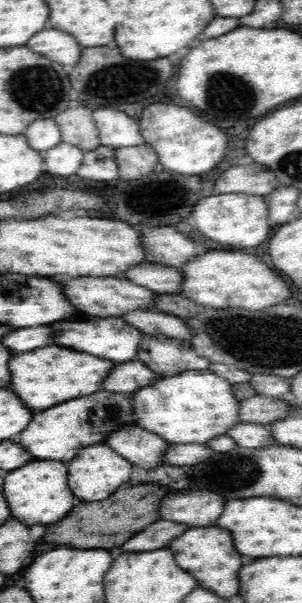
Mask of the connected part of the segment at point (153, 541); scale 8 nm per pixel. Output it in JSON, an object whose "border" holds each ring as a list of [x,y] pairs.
{"border":[[[159,518],[149,525],[147,529],[141,529],[133,539],[129,539],[121,549],[135,553],[135,551],[149,551],[149,549],[159,549],[159,547],[167,547],[169,541],[173,541],[175,537],[179,537],[183,531],[187,531],[189,527],[183,523],[175,523],[175,521],[165,521]]]}

